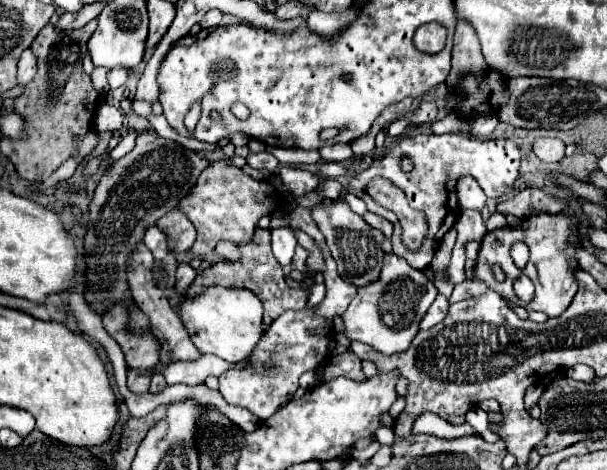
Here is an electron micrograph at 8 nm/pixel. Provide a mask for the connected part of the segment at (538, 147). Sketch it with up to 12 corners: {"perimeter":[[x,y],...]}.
{"perimeter":[[537,138],[533,152],[543,162],[557,162],[565,156],[559,138]]}

